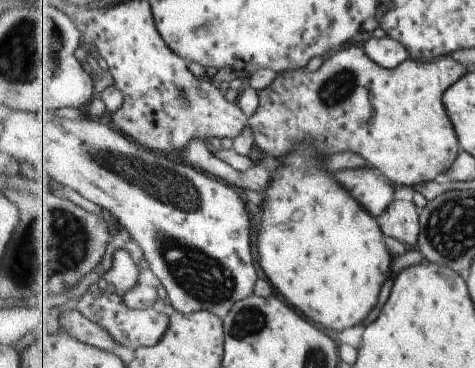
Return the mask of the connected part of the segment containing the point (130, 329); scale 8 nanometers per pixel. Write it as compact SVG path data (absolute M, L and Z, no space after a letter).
M112 290L104 293L87 294L73 304L84 316L100 327L104 327L121 346L128 350L137 351L140 347L156 346L170 326L170 314L165 310L161 313L156 310L135 309L125 304Z

